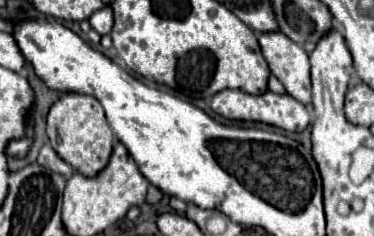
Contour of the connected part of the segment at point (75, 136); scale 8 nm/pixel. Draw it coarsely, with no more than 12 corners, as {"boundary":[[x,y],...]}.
{"boundary":[[71,91],[53,103],[47,137],[89,177],[115,135],[101,103]]}

